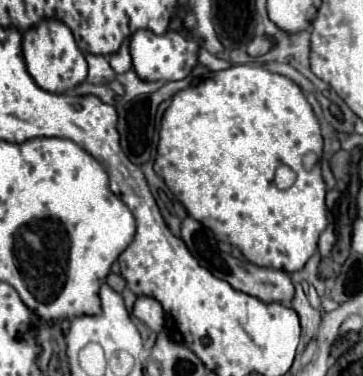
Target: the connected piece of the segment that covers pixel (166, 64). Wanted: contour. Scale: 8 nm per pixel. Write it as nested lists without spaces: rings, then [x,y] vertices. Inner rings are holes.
[[[137,30],[131,36],[131,56],[133,56],[133,70],[141,80],[183,80],[187,78],[193,68],[199,64],[199,48],[203,46],[201,38],[183,38],[181,34],[168,30],[167,34],[157,36],[149,30]]]

